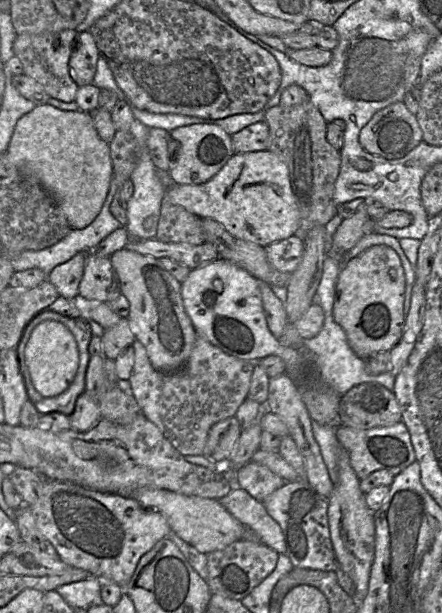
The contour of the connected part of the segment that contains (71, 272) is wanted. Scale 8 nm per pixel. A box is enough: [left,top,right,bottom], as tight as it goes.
[47,252,88,299]

